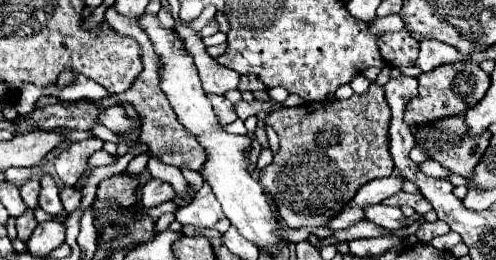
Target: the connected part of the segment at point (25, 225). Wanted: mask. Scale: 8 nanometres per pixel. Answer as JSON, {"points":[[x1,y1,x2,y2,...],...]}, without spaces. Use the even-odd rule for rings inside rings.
{"points":[[28,209,24,215,20,215,18,219,16,219,16,231,18,231,18,239,20,241,28,241,28,235,34,231,34,227,36,227,38,223,36,223,36,219,34,219,34,215,32,215,32,209]]}

